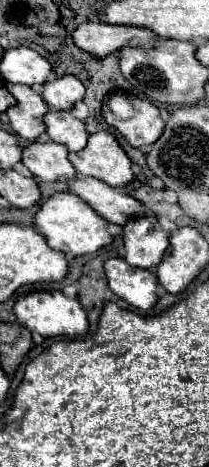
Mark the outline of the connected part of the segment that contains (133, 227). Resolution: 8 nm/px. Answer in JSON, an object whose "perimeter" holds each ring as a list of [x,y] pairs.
{"perimeter":[[[154,214],[130,220],[124,226],[124,248],[126,262],[144,270],[152,270],[164,258],[164,252],[170,244],[168,234],[160,228]]]}

